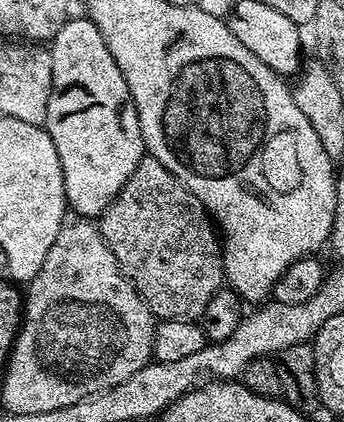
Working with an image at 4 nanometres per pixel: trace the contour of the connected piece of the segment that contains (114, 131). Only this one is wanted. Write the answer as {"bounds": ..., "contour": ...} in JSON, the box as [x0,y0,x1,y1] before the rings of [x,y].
{"bounds":[43,18,146,218],"contour":[[[70,18],[50,41],[50,49],[53,82],[43,128],[50,134],[54,150],[58,150],[58,162],[62,162],[67,207],[71,211],[73,208],[77,217],[99,218],[110,202],[114,202],[118,190],[126,186],[126,178],[134,174],[134,166],[138,166],[146,154],[138,110],[134,106],[134,98],[130,98],[130,86],[126,86],[126,78],[122,78],[122,70],[118,70],[118,62],[114,62],[114,54],[110,54],[106,38],[102,38],[95,22],[87,18]]]}

